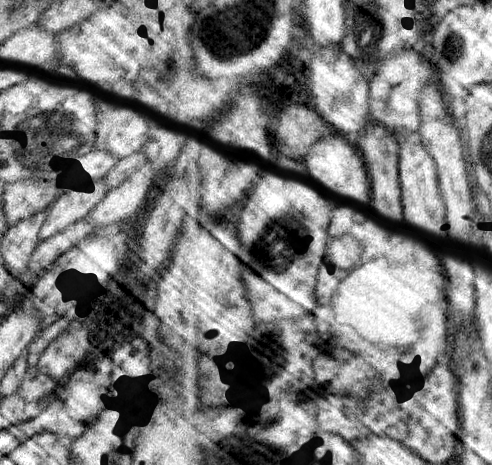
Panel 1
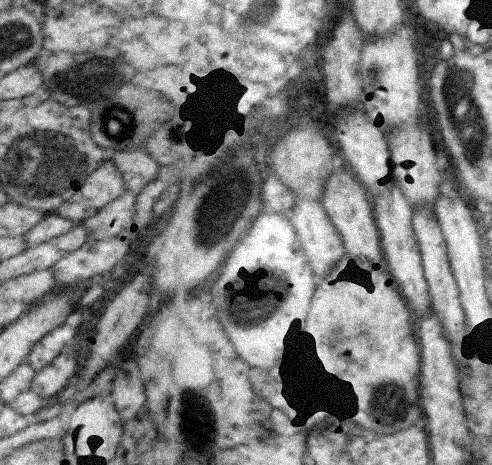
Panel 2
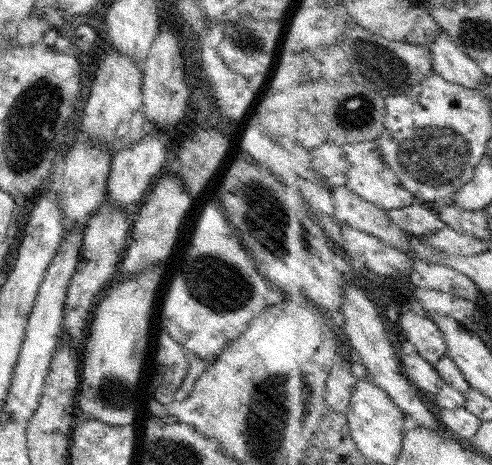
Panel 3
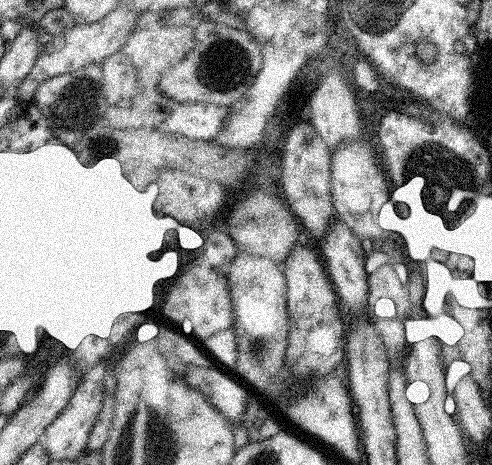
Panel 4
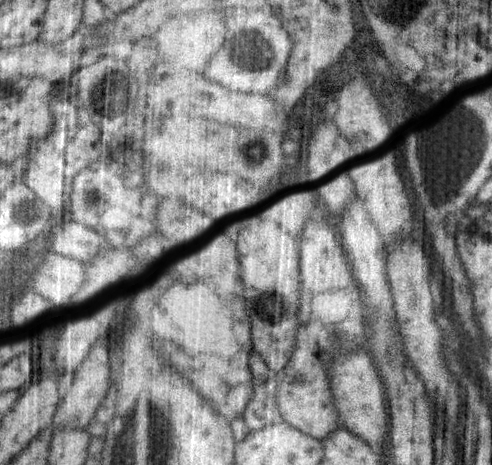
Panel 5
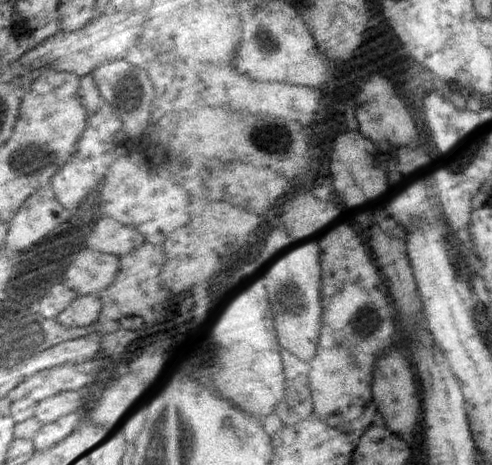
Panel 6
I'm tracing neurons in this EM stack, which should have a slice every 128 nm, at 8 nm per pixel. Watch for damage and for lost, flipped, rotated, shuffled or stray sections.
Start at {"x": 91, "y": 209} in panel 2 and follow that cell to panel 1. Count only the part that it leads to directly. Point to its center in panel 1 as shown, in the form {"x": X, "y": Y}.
{"x": 94, "y": 166}

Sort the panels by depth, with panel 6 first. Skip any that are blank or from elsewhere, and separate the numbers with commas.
6, 5, 4, 3, 2, 1

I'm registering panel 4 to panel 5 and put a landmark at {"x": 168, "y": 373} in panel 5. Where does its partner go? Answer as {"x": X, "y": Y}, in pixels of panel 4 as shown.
{"x": 168, "y": 395}

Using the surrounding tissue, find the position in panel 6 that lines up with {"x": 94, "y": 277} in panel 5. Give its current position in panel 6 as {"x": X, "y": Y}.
{"x": 120, "y": 266}

